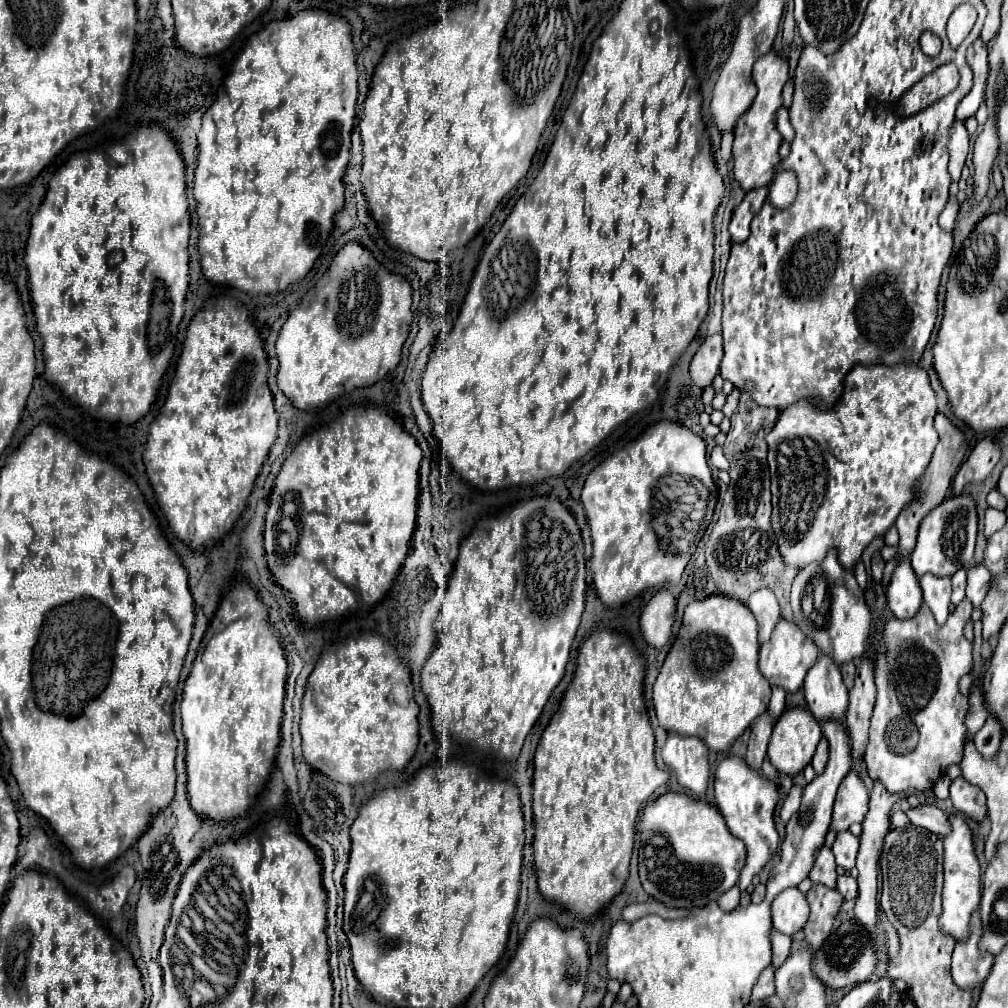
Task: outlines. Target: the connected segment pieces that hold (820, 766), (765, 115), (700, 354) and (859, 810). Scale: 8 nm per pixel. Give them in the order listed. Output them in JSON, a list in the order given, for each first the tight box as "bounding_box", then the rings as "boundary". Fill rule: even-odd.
[{"bounding_box":[812,738,828,774],"boundary":[[[822,738],[820,744],[818,744],[818,750],[816,750],[814,758],[812,758],[812,766],[814,766],[816,774],[822,774],[824,772],[826,762],[828,762],[828,740]]]},{"bounding_box":[732,50,790,192],"boundary":[[[772,50],[770,54],[756,60],[752,78],[758,86],[758,96],[756,96],[752,108],[738,120],[736,136],[734,136],[734,150],[732,150],[734,176],[746,192],[752,188],[768,186],[774,176],[774,168],[780,162],[778,148],[782,144],[782,136],[776,128],[776,112],[782,106],[782,88],[790,78],[788,76],[788,62]]]},{"bounding_box":[690,334,724,390],"boundary":[[[720,334],[708,336],[702,342],[702,346],[698,348],[698,352],[694,354],[692,364],[690,364],[690,376],[698,388],[704,390],[712,384],[714,376],[718,374],[722,354],[724,352],[722,352],[722,336]]]},{"bounding_box":[830,770,868,832],"boundary":[[[854,770],[842,780],[836,802],[834,802],[834,814],[830,822],[830,830],[844,832],[854,822],[862,822],[868,812],[868,788],[858,778]]]}]

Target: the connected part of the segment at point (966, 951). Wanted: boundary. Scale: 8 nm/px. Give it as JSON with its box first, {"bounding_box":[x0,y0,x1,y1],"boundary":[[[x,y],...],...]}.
{"bounding_box":[952,912,994,988],"boundary":[[[976,912],[972,918],[970,938],[964,942],[958,942],[954,948],[954,954],[952,954],[952,978],[962,988],[982,986],[992,970],[994,956],[986,954],[978,948],[980,936],[982,936],[980,914]]]}

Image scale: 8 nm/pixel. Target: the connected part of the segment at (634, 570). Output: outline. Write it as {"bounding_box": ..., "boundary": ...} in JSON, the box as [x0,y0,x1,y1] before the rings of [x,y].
{"bounding_box":[582,420,718,606],"boundary":[[[670,420],[656,422],[640,438],[636,438],[634,442],[630,442],[622,450],[614,452],[610,458],[606,458],[600,466],[596,466],[590,472],[590,476],[588,476],[588,480],[584,484],[582,504],[584,504],[586,516],[588,516],[588,524],[590,524],[590,532],[592,532],[592,562],[590,562],[590,570],[592,570],[594,588],[596,588],[598,598],[606,606],[622,606],[624,602],[640,596],[648,588],[654,588],[654,586],[660,586],[660,584],[666,584],[666,582],[668,584],[678,584],[682,580],[682,572],[684,572],[690,556],[694,554],[698,542],[702,540],[702,536],[704,536],[704,532],[706,532],[706,528],[708,528],[708,524],[712,520],[714,506],[716,506],[716,494],[718,492],[716,492],[712,474],[710,474],[710,468],[708,468],[708,462],[706,462],[706,442],[698,434],[694,434],[690,428],[686,428],[682,424],[676,424],[676,422],[670,422]]]}

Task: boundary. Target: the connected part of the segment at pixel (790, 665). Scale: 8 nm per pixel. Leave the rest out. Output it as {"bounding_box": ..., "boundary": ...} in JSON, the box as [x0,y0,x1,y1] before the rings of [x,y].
{"bounding_box":[760,620,820,692],"boundary":[[[780,620],[776,630],[772,632],[772,638],[760,646],[760,672],[764,674],[764,678],[772,684],[772,686],[780,686],[788,692],[796,692],[802,688],[804,684],[804,676],[806,672],[814,666],[816,658],[818,658],[820,650],[818,646],[794,624],[788,620]]]}

